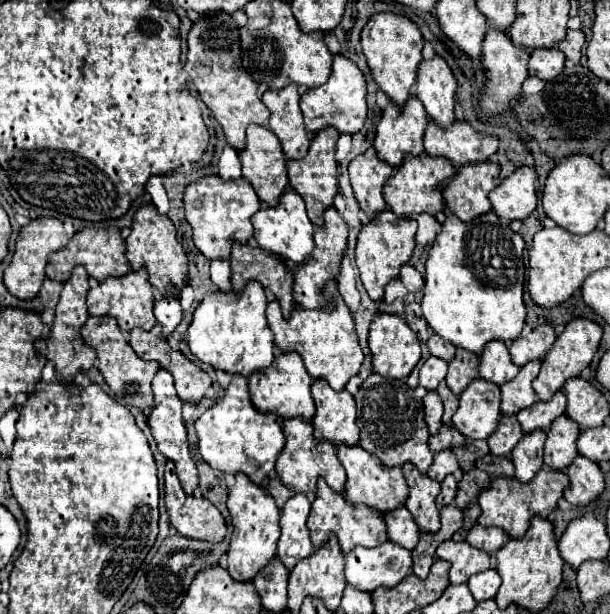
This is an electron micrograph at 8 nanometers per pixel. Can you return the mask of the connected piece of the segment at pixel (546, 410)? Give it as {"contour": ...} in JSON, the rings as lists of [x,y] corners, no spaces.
{"contour":[[[556,392],[552,396],[552,400],[548,402],[536,402],[530,408],[524,408],[522,412],[518,412],[518,422],[524,430],[524,434],[530,434],[534,430],[548,430],[550,424],[564,414],[566,408],[566,396],[562,392]]]}

